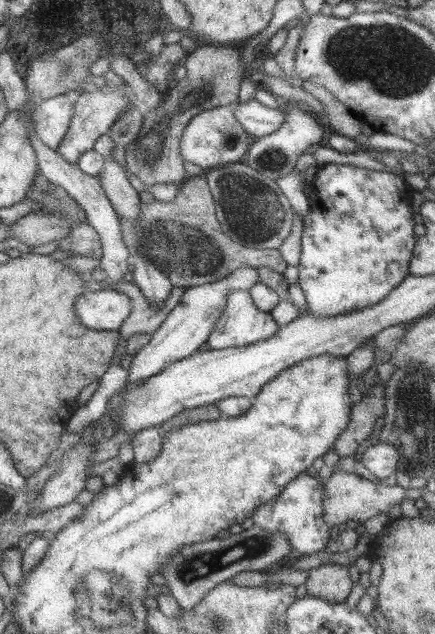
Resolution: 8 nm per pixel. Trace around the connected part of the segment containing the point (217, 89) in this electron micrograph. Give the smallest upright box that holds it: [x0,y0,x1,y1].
[124,41,242,188]

